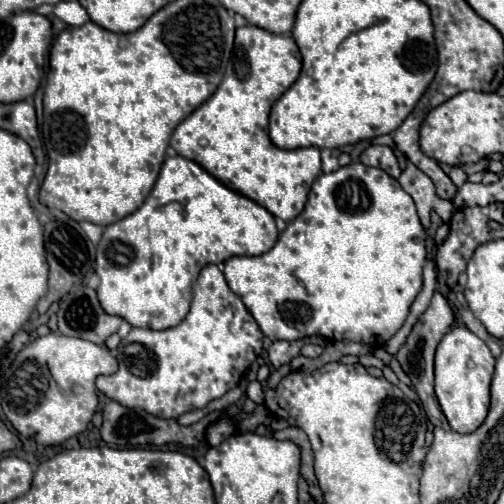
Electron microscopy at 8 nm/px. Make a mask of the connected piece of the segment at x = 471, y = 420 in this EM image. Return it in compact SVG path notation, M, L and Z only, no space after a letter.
M454 326L438 344L434 360L434 391L442 412L454 432L474 432L486 418L490 406L490 382L494 374L494 356L484 340L472 334L466 326Z

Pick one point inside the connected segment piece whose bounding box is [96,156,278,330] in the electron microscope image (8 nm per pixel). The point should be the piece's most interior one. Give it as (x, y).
(148, 262)

